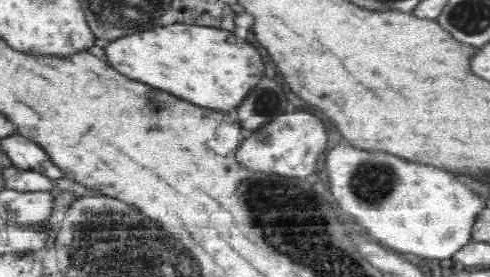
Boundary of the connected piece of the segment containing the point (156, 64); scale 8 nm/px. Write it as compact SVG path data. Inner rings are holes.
M171 24L120 39L112 39L104 47L104 54L107 64L132 80L138 78L144 84L172 92L174 96L190 100L196 106L219 111L238 108L240 102L246 98L246 94L253 90L252 86L264 76L264 62L256 47L252 48L247 41L242 42L242 39L230 31L210 28L208 24Z

